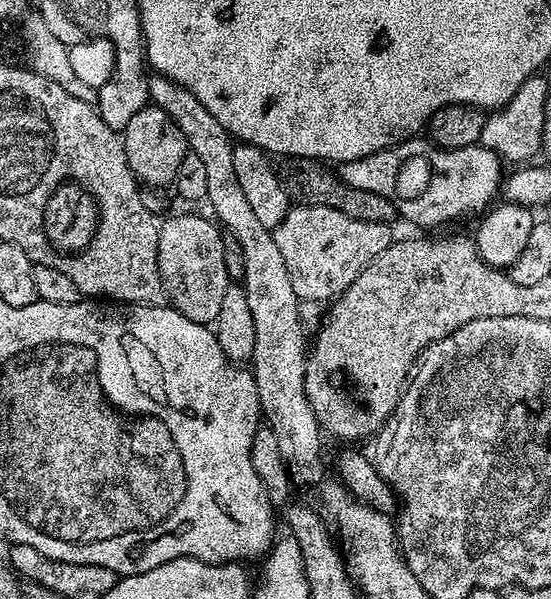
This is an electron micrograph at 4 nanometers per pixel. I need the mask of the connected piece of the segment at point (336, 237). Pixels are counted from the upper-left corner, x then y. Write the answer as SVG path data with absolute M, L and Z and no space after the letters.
M297 204L272 232L298 299L306 303L328 303L343 293L355 276L359 276L359 272L363 272L379 252L395 241L395 234L389 229L386 223L355 220L335 208Z

